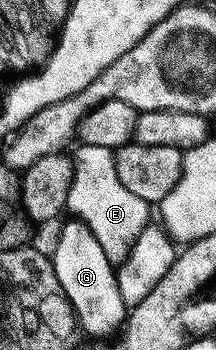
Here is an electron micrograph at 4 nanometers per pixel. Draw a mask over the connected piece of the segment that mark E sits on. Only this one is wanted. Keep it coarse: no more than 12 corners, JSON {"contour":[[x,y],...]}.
{"contour":[[77,144],[67,212],[118,267],[150,223],[113,150]]}

